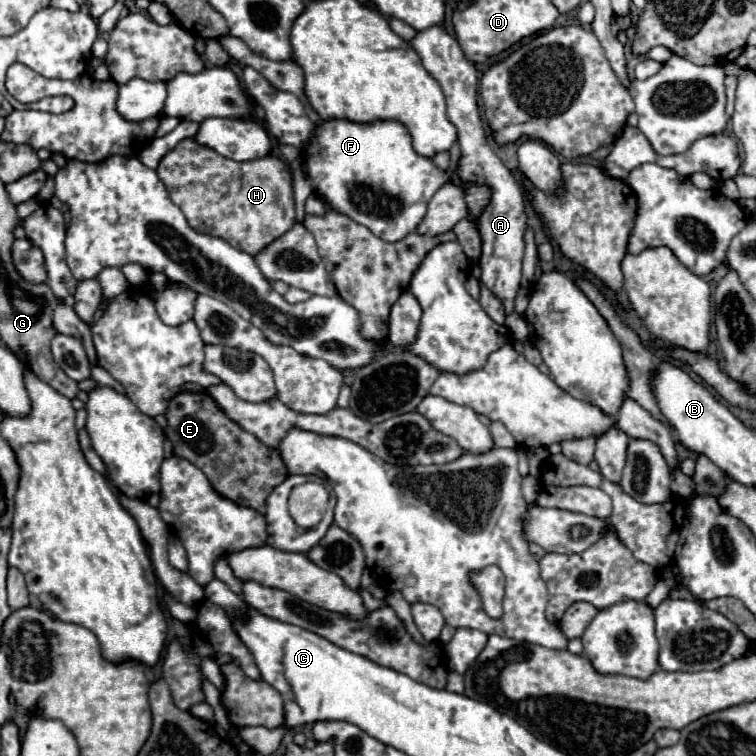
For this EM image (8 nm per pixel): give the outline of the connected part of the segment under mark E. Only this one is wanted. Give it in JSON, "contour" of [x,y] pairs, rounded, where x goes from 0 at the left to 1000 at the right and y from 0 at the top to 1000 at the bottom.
{"contour":[[[238,519],[228,526],[228,537],[222,537],[220,545],[222,553],[222,566],[220,566],[220,577],[230,590],[230,601],[238,606],[246,606],[249,611],[254,611],[257,616],[262,616],[280,638],[280,643],[299,659],[331,669],[341,677],[349,680],[349,667],[354,653],[360,651],[362,643],[368,643],[370,638],[378,635],[381,622],[368,601],[368,595],[347,587],[344,582],[339,582],[339,577],[323,571],[310,556],[304,556],[294,540],[280,529],[280,524],[275,519]]]}

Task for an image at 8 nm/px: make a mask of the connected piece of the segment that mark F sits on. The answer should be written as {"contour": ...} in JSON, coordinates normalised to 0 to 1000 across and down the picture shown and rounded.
{"contour":[[[434,159],[418,169],[418,180],[407,190],[405,220],[415,251],[434,265],[444,280],[452,280],[484,299],[492,310],[513,320],[526,320],[558,294],[569,262],[582,246],[593,241],[587,225],[577,222],[569,209],[553,206],[545,196],[545,183],[540,172],[524,159],[497,159],[492,164],[471,164],[460,159]]]}

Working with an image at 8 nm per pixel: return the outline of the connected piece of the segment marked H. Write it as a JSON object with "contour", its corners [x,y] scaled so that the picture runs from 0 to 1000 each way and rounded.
{"contour":[[[257,183],[241,185],[230,198],[225,198],[206,222],[212,238],[220,243],[220,251],[233,272],[243,280],[249,296],[267,310],[288,312],[312,325],[315,331],[339,339],[349,331],[357,320],[378,310],[392,296],[392,278],[389,278],[389,257],[386,257],[386,230],[381,220],[362,204],[354,204],[341,212],[331,214],[310,214],[280,196],[262,190]]]}

